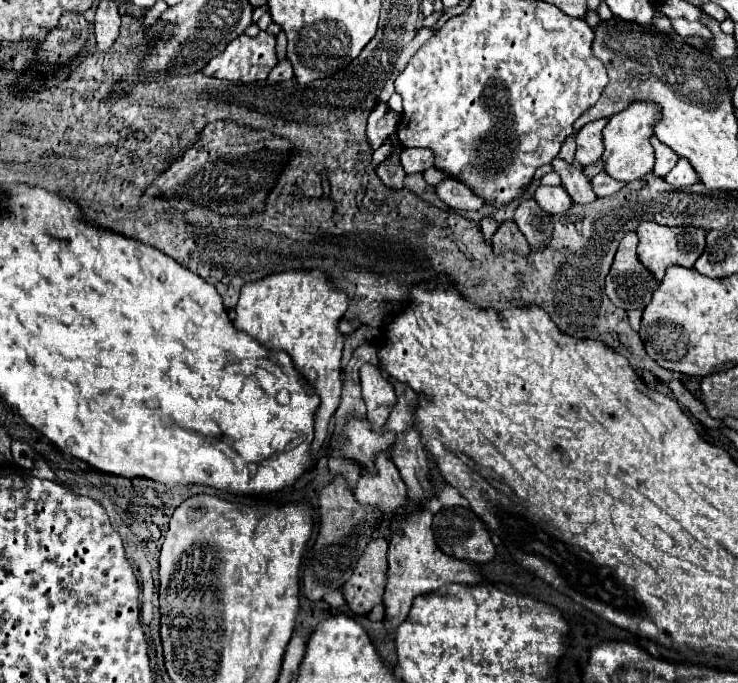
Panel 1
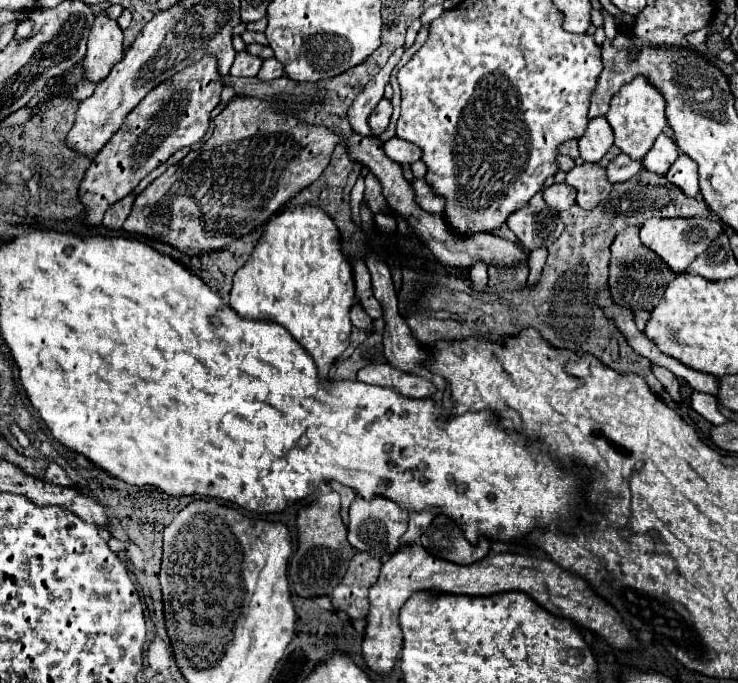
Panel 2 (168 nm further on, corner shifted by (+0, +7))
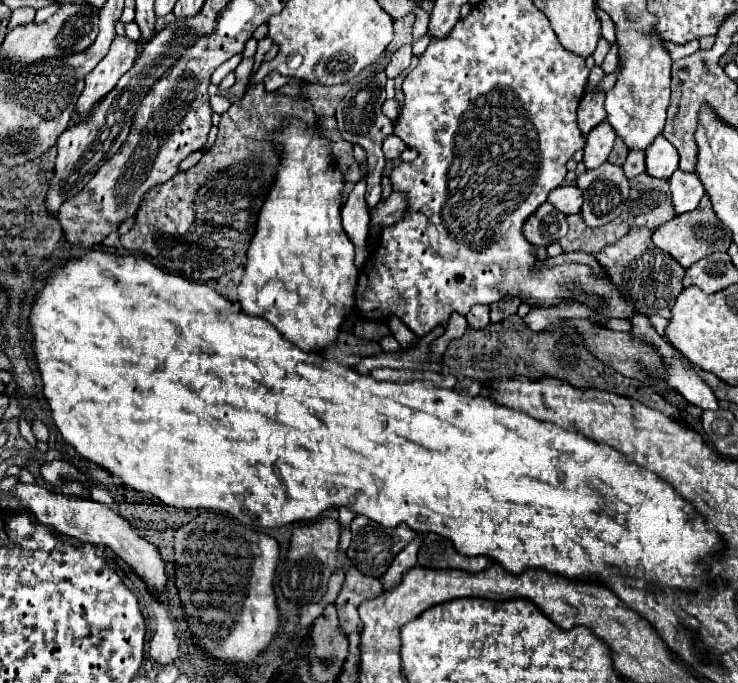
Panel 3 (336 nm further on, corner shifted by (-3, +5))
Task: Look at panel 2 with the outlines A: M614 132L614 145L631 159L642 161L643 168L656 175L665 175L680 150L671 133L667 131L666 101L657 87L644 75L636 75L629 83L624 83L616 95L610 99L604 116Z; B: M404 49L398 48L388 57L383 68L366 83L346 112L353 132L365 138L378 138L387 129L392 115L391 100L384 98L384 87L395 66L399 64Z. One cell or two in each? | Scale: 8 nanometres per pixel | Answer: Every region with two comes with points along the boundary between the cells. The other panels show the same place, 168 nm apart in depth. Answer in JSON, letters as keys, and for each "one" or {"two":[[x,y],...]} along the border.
{"A":{"two":[[666,131],[662,131],[654,139],[642,160]]},"B":{"two":[[383,97],[368,116],[367,122],[371,127],[374,137]]}}

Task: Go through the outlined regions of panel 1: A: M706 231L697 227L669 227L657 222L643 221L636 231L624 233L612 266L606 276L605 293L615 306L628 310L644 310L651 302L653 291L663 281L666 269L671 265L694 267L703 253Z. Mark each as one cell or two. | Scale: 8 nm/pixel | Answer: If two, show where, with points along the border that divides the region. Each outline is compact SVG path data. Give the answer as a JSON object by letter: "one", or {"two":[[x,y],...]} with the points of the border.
{"A":{"two":[[636,231],[637,242],[635,252],[637,259],[658,283]]}}

